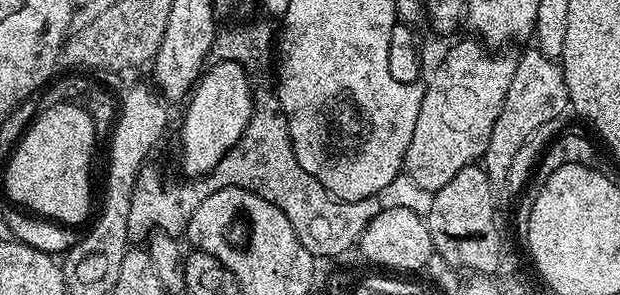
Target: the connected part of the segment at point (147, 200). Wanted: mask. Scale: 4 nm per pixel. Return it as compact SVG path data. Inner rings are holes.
M247 21L244 25L220 28L211 48L211 57L215 61L235 61L253 82L255 106L249 127L245 127L241 139L223 156L221 163L202 177L178 181L175 177L166 177L152 163L142 165L135 180L127 216L127 235L132 242L142 242L156 231L186 234L193 211L197 211L209 195L222 189L247 189L282 211L293 231L297 231L297 239L301 239L305 251L309 251L312 257L339 257L362 242L363 232L384 209L378 197L366 197L360 201L334 197L316 177L301 167L301 163L297 163L278 88L273 87L272 74L270 77L266 73L266 69L273 65L272 22L267 21Z

